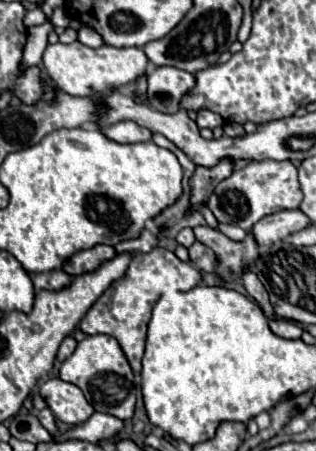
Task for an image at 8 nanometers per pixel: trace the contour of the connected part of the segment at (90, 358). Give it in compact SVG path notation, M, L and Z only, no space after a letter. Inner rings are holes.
M88 335L84 341L80 341L76 351L62 363L60 379L80 387L88 403L94 407L94 411L110 413L118 419L130 419L134 415L136 405L134 373L120 345L110 335Z

